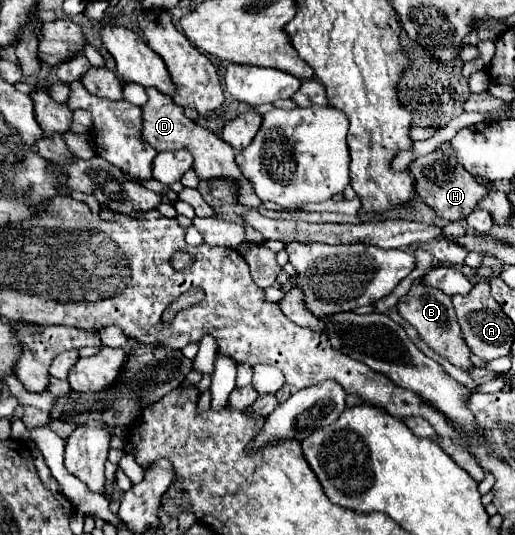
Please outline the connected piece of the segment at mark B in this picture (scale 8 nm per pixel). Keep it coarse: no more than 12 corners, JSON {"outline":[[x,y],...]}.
{"outline":[[414,282],[398,312],[452,366],[470,370],[452,300]]}

